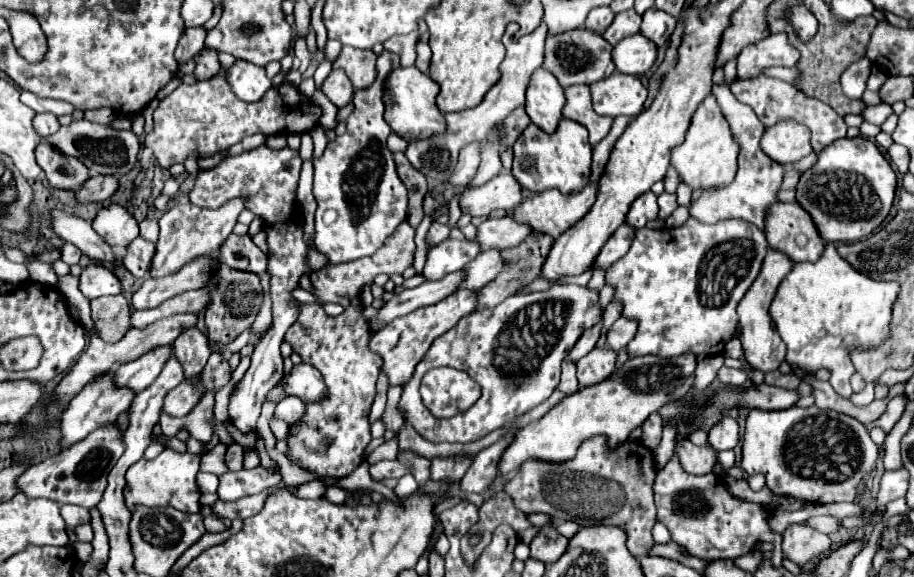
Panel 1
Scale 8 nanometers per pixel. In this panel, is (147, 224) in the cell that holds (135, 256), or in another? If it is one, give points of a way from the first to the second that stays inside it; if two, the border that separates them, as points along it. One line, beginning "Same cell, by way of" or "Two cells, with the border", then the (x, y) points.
Two cells, with the border (140, 237), (144, 240), (147, 240), (148, 242), (156, 244)

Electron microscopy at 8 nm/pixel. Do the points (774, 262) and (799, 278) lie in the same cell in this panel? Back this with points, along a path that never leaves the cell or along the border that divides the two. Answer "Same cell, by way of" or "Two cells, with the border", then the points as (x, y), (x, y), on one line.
Two cells, with the border (785, 357), (786, 346), (780, 337), (777, 327), (774, 327), (774, 322), (770, 315), (770, 305), (773, 303), (784, 277), (791, 273), (796, 263)

